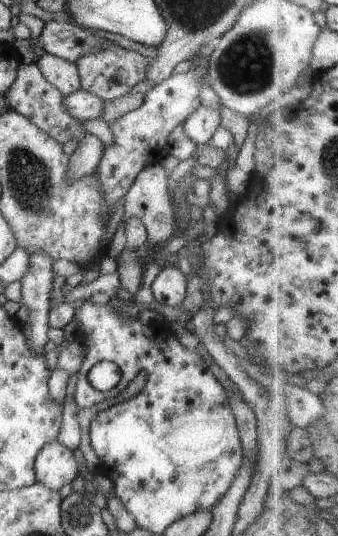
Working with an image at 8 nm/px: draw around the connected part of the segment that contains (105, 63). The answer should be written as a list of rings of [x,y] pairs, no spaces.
[[[108,42],[98,53],[83,55],[74,63],[79,75],[80,88],[100,98],[104,103],[119,98],[137,82],[144,80],[147,61],[147,58],[136,51],[128,51],[113,42]]]

